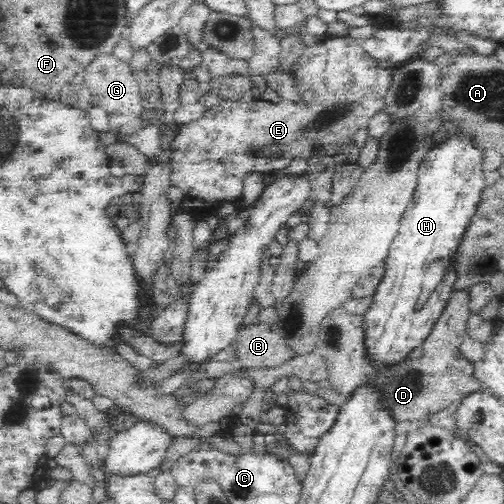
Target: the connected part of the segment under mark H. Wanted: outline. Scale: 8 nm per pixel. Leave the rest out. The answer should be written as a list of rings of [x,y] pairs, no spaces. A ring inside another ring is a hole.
[[[462,133],[454,134],[434,146],[420,164],[418,190],[400,220],[398,234],[384,262],[385,275],[363,316],[364,342],[372,361],[397,363],[416,354],[424,340],[428,340],[436,319],[455,292],[453,286],[458,275],[451,258],[466,225],[476,212],[485,187],[482,164],[483,152],[476,149],[470,135]],[[432,262],[444,264],[444,276],[420,306],[418,298],[422,294],[424,271],[432,266]]]

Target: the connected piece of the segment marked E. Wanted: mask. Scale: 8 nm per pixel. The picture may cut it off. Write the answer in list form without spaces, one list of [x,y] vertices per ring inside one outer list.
[[[349,36],[325,37],[320,40],[319,43],[305,47],[302,56],[290,67],[288,73],[295,82],[295,90],[298,94],[297,100],[288,98],[278,103],[263,101],[261,99],[250,100],[248,97],[243,100],[226,100],[222,102],[222,104],[218,104],[218,106],[206,108],[205,113],[200,118],[179,125],[176,136],[174,140],[172,140],[172,144],[170,144],[170,148],[168,148],[168,151],[170,151],[170,186],[179,188],[184,193],[184,197],[188,196],[199,202],[205,200],[206,202],[210,202],[214,207],[220,208],[223,205],[234,204],[239,201],[243,194],[245,179],[250,174],[260,174],[264,176],[279,173],[280,171],[284,171],[297,159],[302,159],[307,162],[314,156],[316,150],[322,150],[326,156],[332,157],[334,154],[341,154],[345,145],[350,142],[352,135],[358,130],[367,129],[370,119],[376,113],[383,110],[385,94],[392,80],[392,67],[384,67],[376,64],[376,60],[367,55],[362,44]]]

